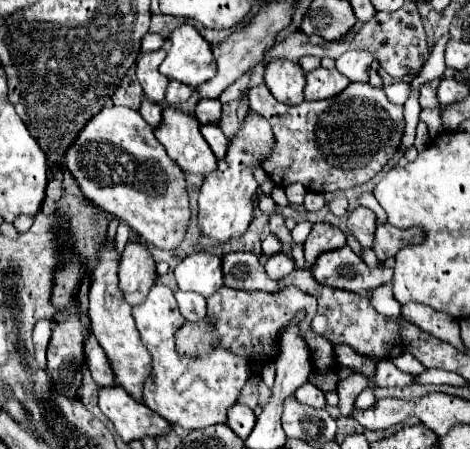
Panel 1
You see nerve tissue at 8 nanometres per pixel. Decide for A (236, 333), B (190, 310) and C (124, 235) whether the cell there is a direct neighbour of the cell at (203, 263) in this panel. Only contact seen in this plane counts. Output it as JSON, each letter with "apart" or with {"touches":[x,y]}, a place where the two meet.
{"A":{"touches":[214,292]},"B":{"touches":[194,292]},"C":"apart"}

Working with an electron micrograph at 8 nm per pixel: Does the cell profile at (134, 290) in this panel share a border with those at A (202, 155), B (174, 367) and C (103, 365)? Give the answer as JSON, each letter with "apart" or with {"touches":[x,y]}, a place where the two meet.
{"A":"apart","B":{"touches":[145,298]},"C":"apart"}

